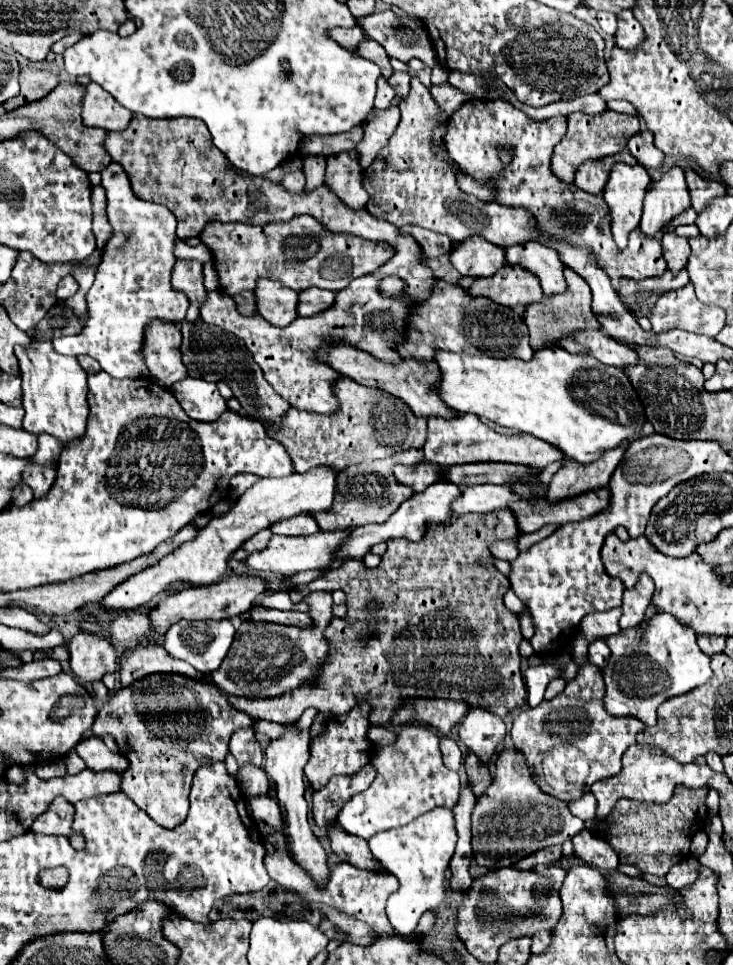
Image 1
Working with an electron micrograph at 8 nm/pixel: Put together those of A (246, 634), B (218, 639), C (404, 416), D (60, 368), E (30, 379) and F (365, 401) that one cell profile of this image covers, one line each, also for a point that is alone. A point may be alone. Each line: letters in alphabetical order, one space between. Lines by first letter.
A
B
C F
D E

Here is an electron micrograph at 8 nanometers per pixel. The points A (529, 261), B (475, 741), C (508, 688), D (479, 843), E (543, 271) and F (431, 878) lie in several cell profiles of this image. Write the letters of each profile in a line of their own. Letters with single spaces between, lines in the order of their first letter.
A E
B
C
D
F

